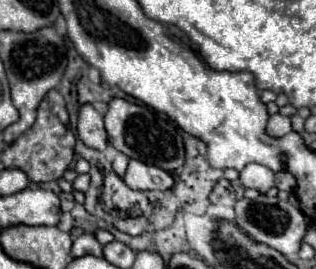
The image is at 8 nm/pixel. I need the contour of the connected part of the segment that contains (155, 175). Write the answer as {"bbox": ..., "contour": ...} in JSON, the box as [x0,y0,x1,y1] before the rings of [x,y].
{"bbox":[124,159,172,191],"contour":[[[130,159],[128,169],[124,173],[124,183],[132,189],[158,189],[166,191],[172,187],[172,175],[166,173],[164,169],[158,169],[156,165],[146,165],[138,159]]]}

